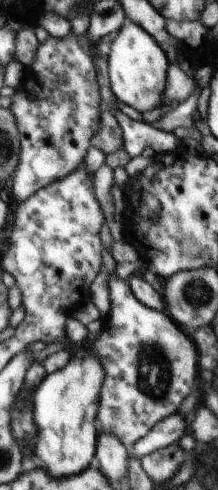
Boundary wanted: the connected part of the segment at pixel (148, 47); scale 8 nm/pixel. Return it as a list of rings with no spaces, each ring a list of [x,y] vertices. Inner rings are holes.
[[[128,16],[125,17],[123,26],[113,35],[113,41],[111,41],[111,45],[109,45],[109,52],[107,52],[106,57],[110,89],[119,101],[141,113],[163,105],[162,94],[164,93],[166,74],[170,62],[150,35],[139,25],[133,23]]]

